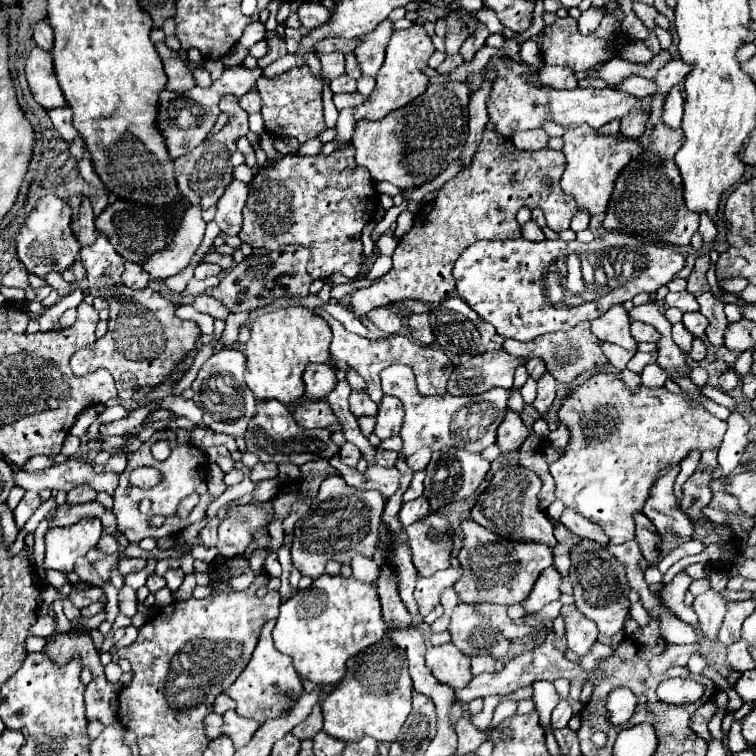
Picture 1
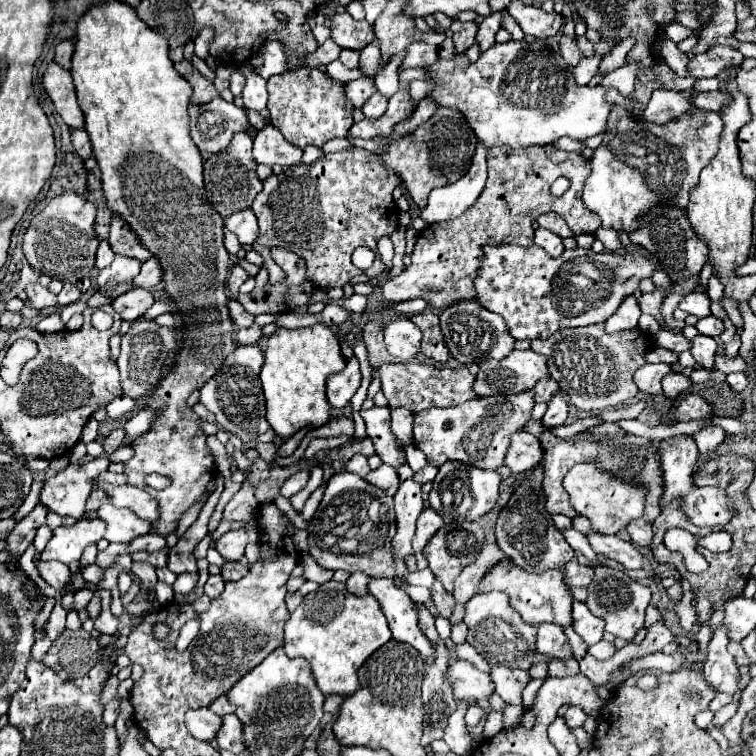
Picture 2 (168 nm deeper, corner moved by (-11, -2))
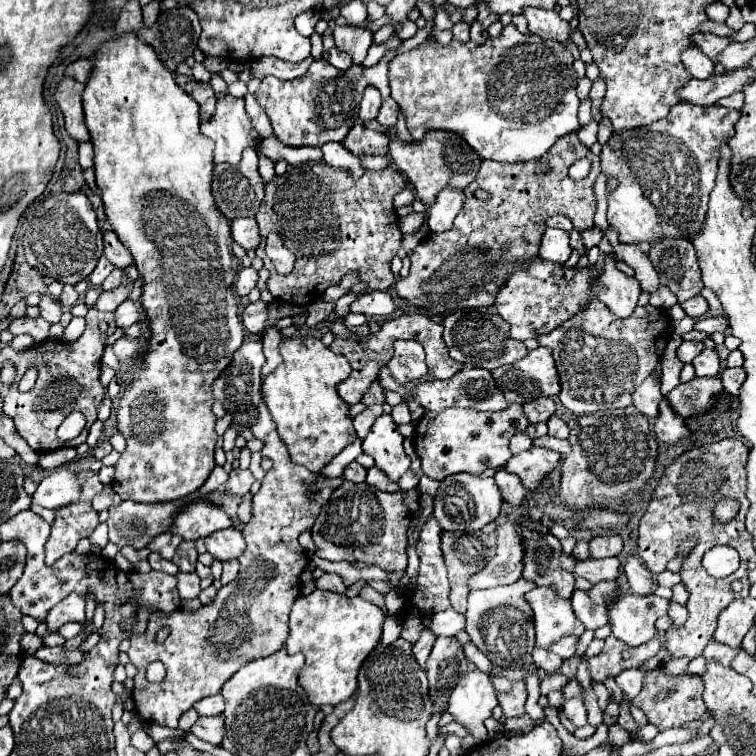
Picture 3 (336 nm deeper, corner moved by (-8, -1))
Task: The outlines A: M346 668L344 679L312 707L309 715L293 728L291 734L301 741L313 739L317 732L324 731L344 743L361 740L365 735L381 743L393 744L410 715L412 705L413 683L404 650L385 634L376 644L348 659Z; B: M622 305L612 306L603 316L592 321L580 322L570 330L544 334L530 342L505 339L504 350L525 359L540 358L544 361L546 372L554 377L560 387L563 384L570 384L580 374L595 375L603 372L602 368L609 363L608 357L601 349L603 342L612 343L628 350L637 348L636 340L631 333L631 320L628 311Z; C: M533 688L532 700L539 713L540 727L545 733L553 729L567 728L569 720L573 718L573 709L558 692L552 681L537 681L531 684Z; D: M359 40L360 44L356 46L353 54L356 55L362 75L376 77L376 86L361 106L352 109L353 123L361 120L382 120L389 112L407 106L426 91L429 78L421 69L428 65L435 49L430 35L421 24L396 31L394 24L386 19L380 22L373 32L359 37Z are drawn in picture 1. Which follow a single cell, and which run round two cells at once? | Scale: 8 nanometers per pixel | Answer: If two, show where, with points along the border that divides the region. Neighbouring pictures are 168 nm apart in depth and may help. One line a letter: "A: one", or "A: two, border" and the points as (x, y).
A: two, border (320, 702), (322, 716), (322, 730)
B: two, border (591, 321), (590, 330), (603, 341)
C: two, border (560, 698), (550, 714), (552, 729)
D: two, border (396, 32), (387, 43), (384, 58), (375, 74), (376, 76)

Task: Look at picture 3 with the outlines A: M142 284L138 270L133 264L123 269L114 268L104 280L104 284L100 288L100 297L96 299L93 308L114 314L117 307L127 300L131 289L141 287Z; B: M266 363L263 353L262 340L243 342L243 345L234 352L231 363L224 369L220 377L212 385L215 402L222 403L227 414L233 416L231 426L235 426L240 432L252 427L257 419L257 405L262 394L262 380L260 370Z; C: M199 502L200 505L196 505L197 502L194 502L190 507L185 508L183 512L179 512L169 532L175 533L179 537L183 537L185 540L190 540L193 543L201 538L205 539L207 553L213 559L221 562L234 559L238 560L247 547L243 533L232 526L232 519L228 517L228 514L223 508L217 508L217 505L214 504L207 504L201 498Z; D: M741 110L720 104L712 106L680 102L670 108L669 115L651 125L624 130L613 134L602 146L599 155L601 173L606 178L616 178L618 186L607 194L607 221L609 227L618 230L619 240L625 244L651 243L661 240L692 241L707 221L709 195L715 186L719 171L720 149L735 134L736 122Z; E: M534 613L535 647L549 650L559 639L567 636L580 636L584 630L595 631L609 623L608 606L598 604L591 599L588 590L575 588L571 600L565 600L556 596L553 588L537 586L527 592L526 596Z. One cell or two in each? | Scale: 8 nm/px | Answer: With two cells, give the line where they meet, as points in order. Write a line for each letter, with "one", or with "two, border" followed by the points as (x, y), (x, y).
A: two, border (138, 279), (126, 286), (100, 291)
B: one
C: two, border (232, 526), (222, 528), (204, 538)
D: one
E: two, border (571, 600), (573, 613), (585, 628)

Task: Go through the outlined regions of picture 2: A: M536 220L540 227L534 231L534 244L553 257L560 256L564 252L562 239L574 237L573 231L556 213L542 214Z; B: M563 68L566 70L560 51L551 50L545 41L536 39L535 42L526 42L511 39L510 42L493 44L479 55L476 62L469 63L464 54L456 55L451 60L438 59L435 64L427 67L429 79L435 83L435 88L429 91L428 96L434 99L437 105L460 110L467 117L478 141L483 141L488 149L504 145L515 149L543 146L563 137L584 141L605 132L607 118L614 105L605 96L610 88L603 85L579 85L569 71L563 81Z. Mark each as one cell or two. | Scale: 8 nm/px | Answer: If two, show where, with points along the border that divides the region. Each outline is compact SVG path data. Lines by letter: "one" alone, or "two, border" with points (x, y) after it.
A: two, border (539, 227), (545, 227), (562, 238)
B: one

